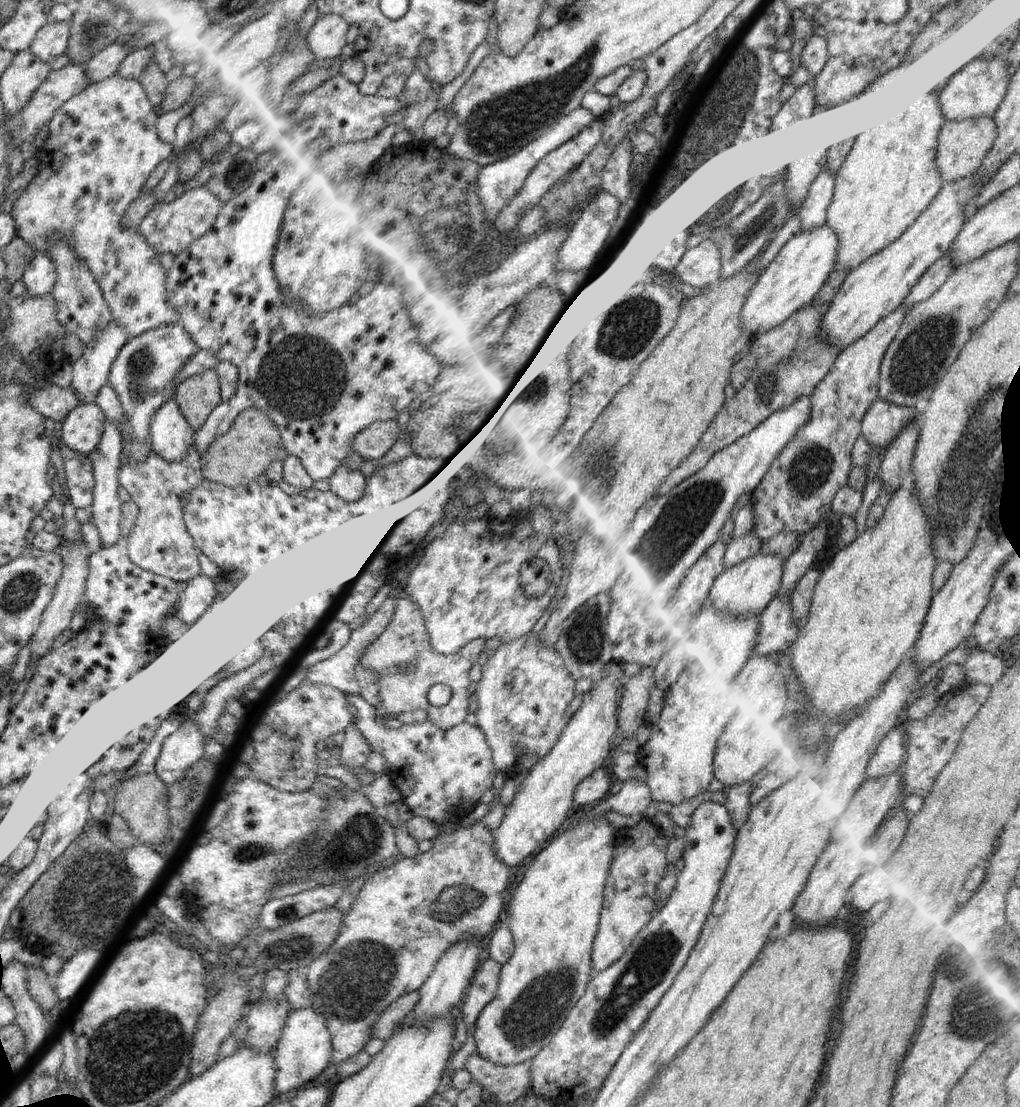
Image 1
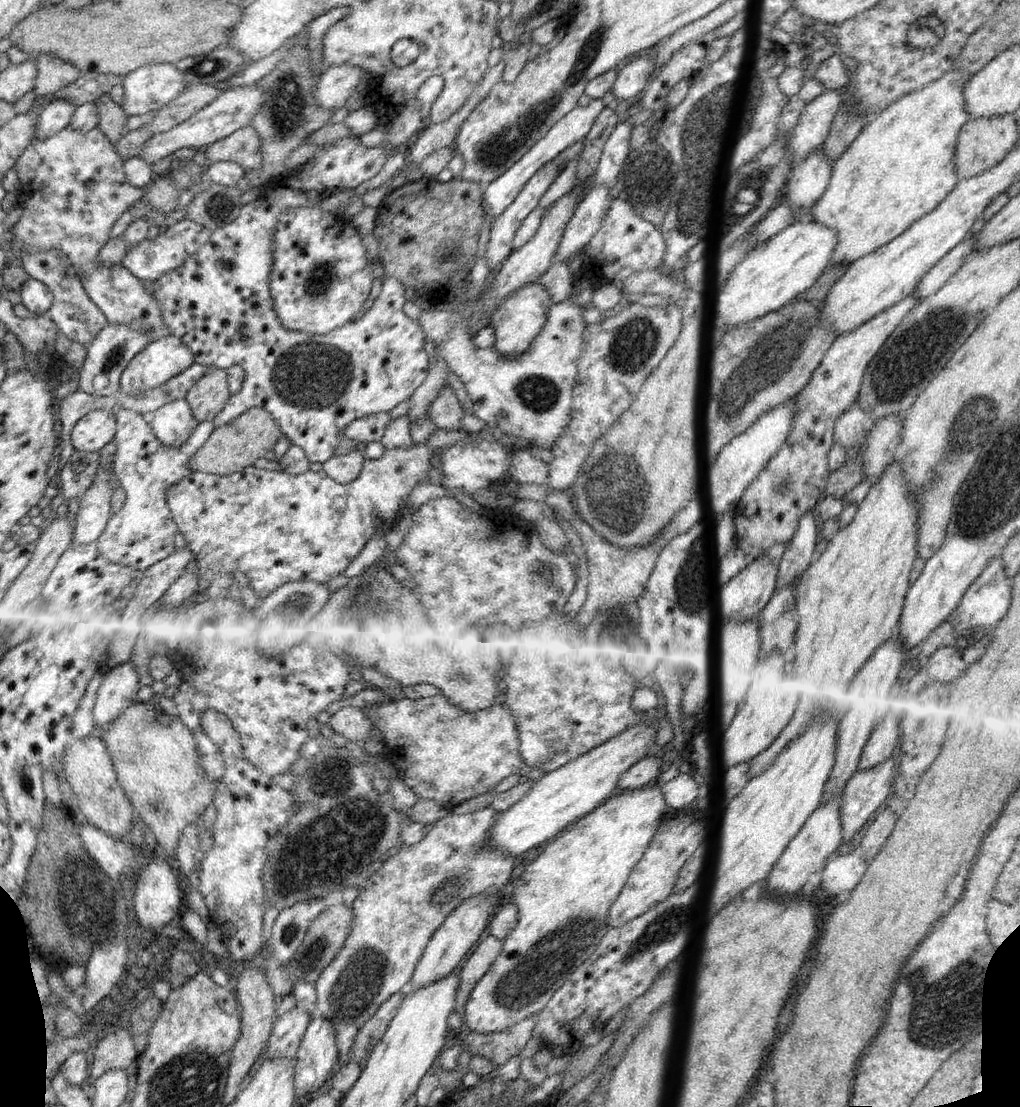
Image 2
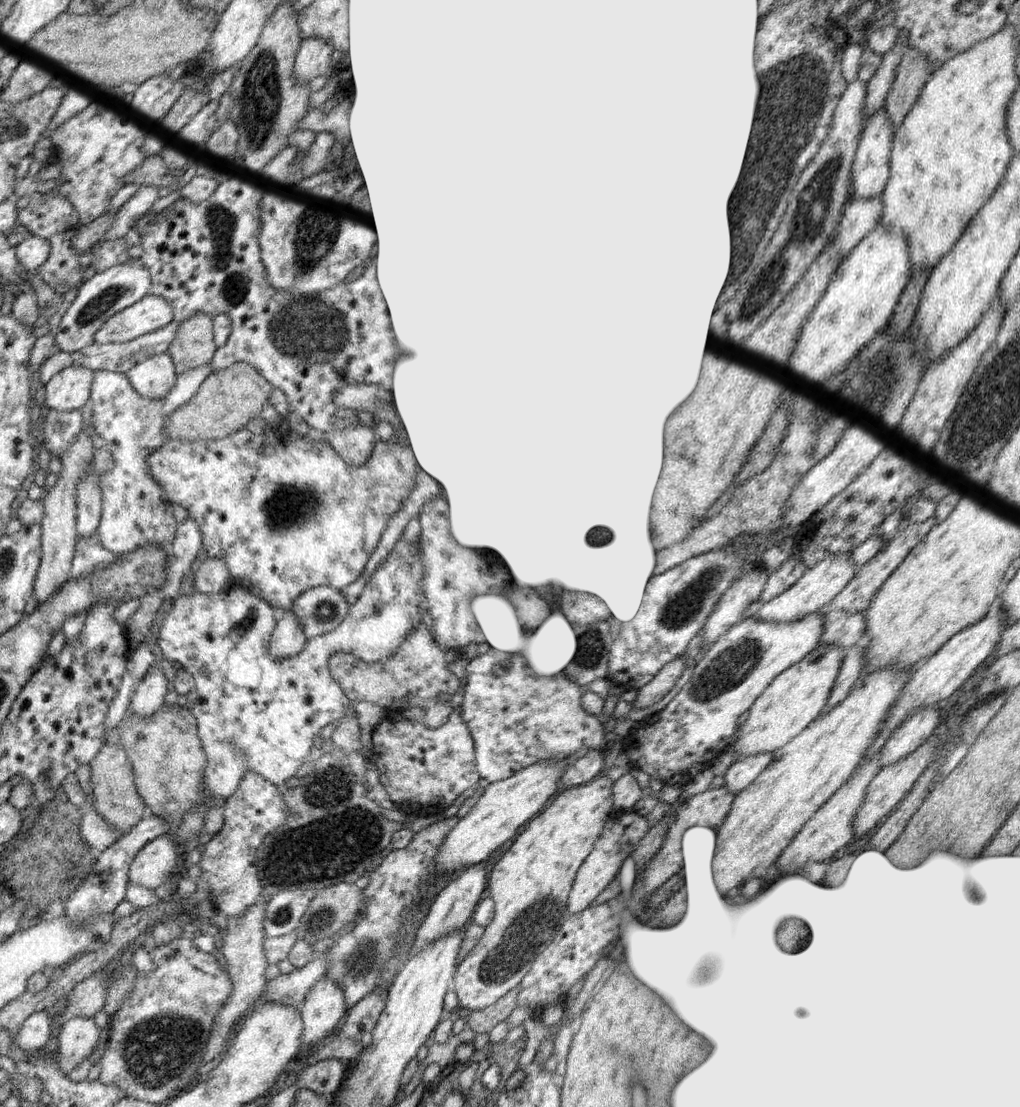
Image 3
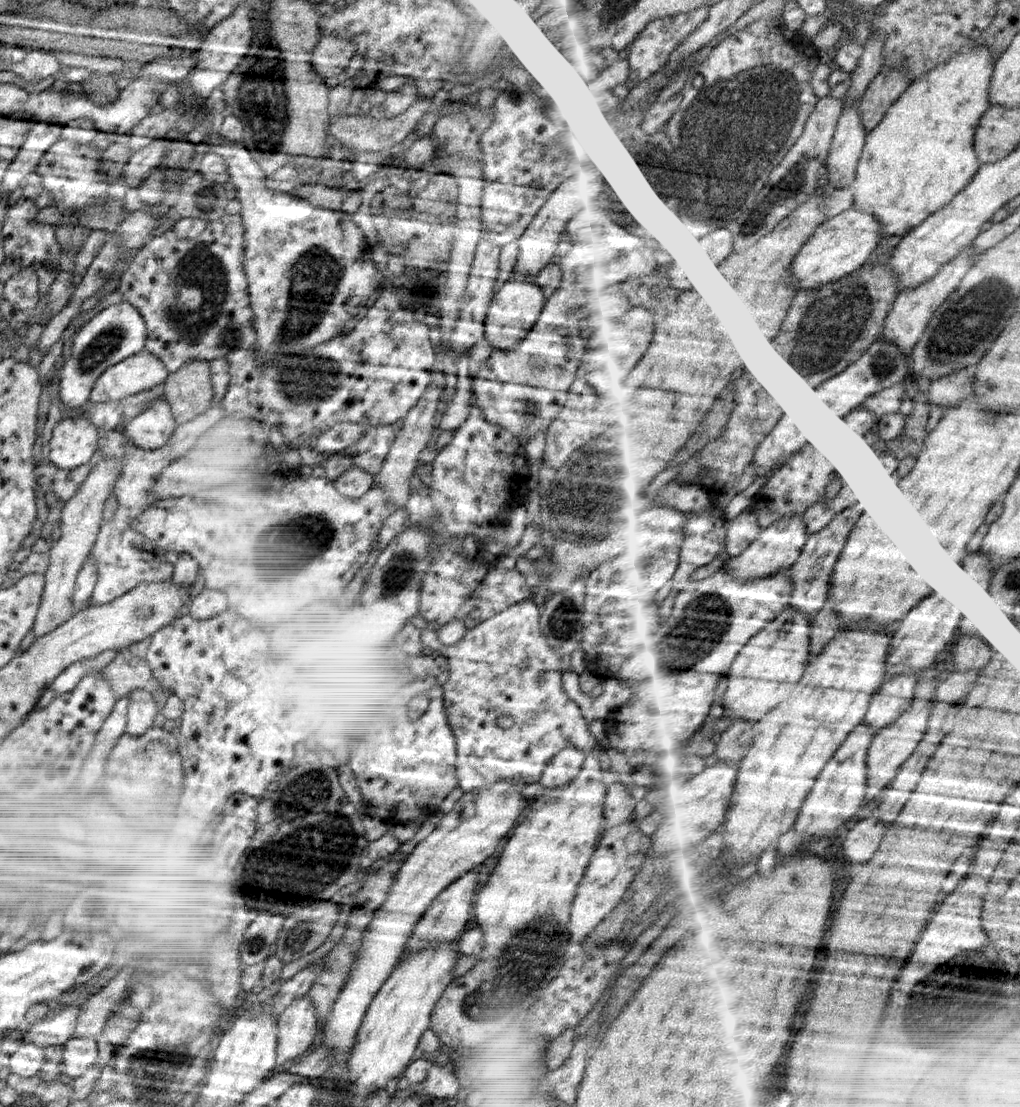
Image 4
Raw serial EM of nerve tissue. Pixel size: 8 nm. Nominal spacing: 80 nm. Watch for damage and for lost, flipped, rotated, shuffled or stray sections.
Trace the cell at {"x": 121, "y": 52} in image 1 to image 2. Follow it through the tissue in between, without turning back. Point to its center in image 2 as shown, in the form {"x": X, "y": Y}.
{"x": 56, "y": 118}

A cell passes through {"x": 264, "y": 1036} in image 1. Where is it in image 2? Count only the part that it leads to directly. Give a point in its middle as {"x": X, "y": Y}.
{"x": 289, "y": 1030}

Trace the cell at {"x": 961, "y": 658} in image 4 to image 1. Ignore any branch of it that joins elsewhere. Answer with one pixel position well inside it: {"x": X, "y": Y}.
{"x": 982, "y": 668}

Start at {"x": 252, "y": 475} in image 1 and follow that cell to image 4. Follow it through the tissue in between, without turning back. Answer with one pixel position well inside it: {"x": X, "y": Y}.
{"x": 236, "y": 442}

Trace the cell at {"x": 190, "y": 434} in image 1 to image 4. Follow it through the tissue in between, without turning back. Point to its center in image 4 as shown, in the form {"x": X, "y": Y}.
{"x": 152, "y": 430}

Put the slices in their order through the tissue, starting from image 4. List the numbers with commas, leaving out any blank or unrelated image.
4, 3, 2, 1

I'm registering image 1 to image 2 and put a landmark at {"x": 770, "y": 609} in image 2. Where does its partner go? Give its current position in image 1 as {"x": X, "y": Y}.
{"x": 783, "y": 591}

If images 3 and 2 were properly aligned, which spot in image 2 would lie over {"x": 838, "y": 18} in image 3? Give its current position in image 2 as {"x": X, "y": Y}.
{"x": 776, "y": 32}

